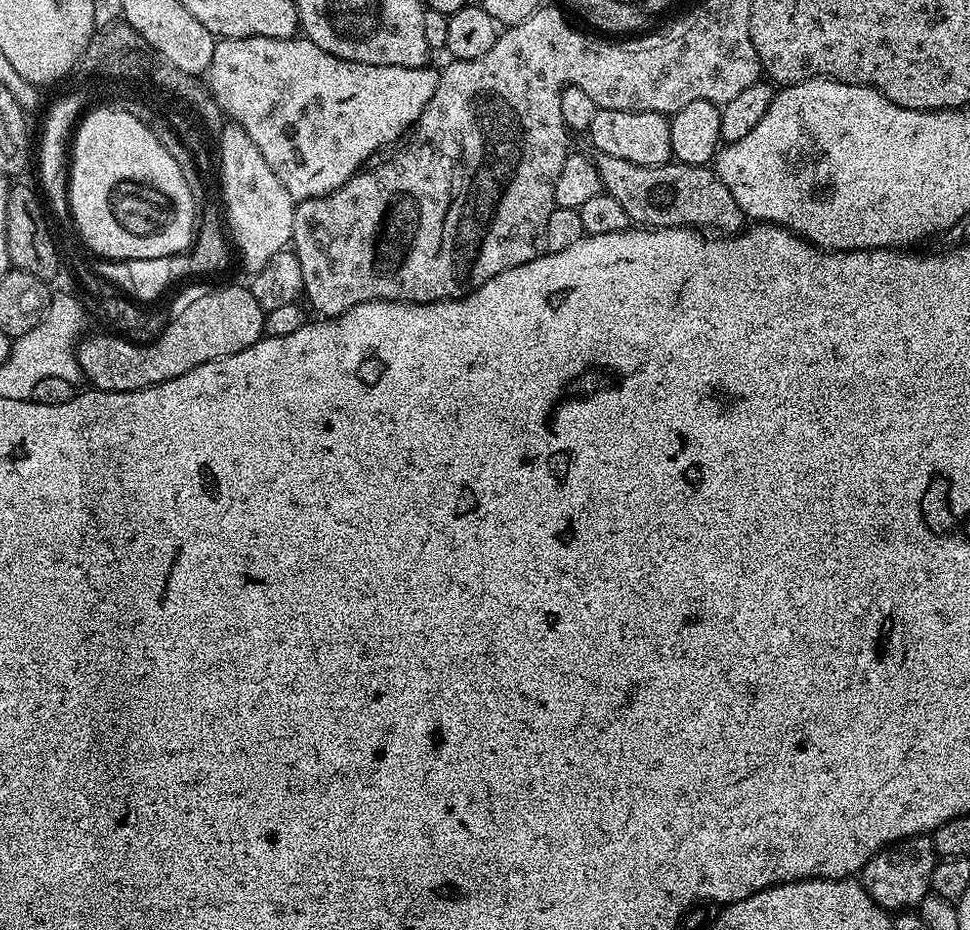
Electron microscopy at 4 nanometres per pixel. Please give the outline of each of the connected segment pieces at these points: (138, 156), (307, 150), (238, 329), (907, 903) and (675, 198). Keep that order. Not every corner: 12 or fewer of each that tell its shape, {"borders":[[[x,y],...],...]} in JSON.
{"borders":[[[119,106],[71,141],[71,223],[100,258],[179,257],[178,163]],[[217,39],[206,83],[293,201],[434,98],[432,66]],[[251,287],[182,289],[155,340],[85,335],[102,392],[133,392],[264,336]],[[931,835],[887,845],[858,873],[872,903],[892,914],[929,895]],[[594,160],[633,225],[735,234],[746,217],[702,164]]]}

